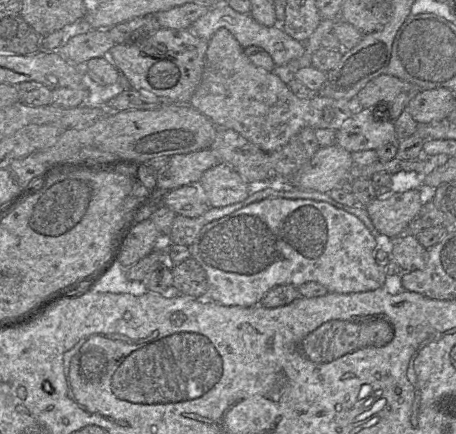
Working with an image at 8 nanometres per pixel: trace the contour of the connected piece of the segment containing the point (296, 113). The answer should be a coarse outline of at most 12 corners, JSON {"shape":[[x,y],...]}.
{"shape":[[219,29],[188,105],[267,154],[353,100],[290,91]]}

